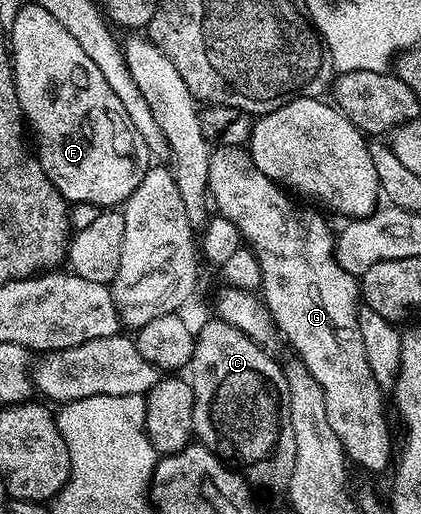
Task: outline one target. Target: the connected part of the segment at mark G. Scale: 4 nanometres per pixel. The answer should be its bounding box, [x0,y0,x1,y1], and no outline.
[209,145,391,472]

